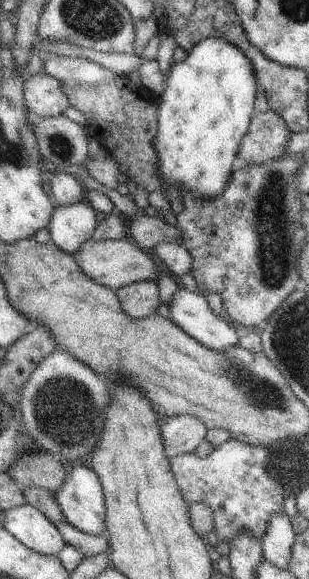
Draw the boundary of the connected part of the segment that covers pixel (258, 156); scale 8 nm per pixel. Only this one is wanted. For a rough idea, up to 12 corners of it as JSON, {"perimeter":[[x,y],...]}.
{"perimeter":[[275,110],[254,115],[240,144],[247,165],[286,156],[292,133]]}

